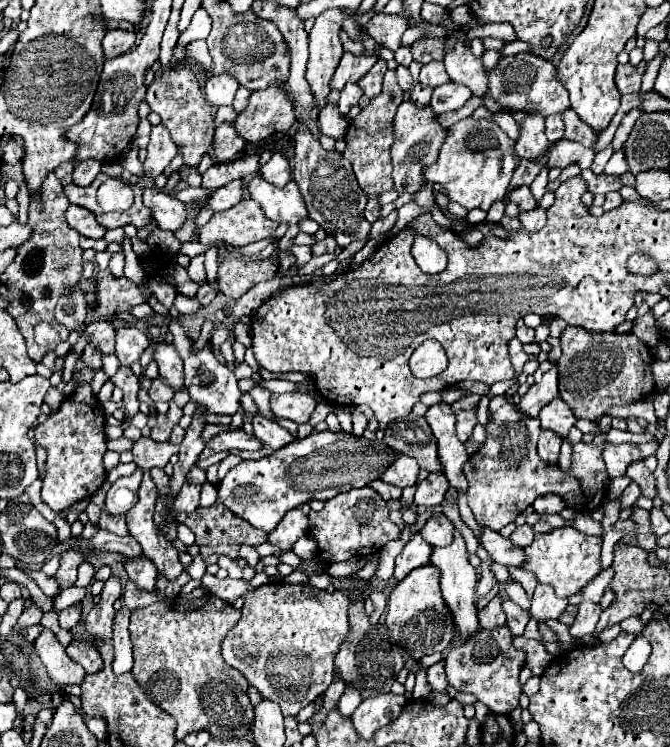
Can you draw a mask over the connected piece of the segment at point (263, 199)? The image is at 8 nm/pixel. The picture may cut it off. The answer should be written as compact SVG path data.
M255 176L247 182L247 192L249 192L251 200L255 200L263 208L265 216L269 216L275 222L289 224L285 238L279 242L279 250L289 254L293 238L299 234L297 222L307 216L305 202L303 202L303 196L301 196L295 180L291 178L291 182L287 186L279 188L279 186L271 186L261 176Z

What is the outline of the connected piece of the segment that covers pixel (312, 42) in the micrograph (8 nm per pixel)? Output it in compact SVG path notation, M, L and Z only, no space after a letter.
M339 8L325 10L309 32L309 64L307 82L315 94L315 104L325 106L329 94L329 80L343 56L343 42L339 38L341 24L347 14Z

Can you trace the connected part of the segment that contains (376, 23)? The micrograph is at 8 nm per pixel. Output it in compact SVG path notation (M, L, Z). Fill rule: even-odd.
M377 14L365 26L365 30L375 38L375 42L387 46L393 52L401 46L401 36L407 28L409 22L403 16L389 16L389 14Z

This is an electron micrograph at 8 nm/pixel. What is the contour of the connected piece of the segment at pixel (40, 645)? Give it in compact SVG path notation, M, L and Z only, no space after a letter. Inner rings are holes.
M43 630L41 636L35 640L35 652L39 654L41 662L49 672L49 678L57 688L81 684L87 676L85 670L67 656L65 648L55 640L55 634L51 630Z

